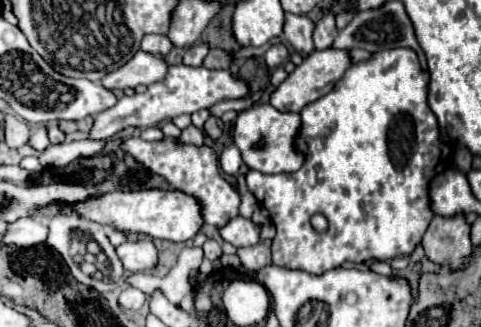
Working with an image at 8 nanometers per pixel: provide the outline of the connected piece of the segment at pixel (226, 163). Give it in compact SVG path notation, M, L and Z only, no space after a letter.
M234 145L228 147L228 149L224 149L224 153L220 155L220 167L222 167L222 171L226 175L236 175L238 169L240 169L240 165L242 165L242 157L240 157L238 149Z

